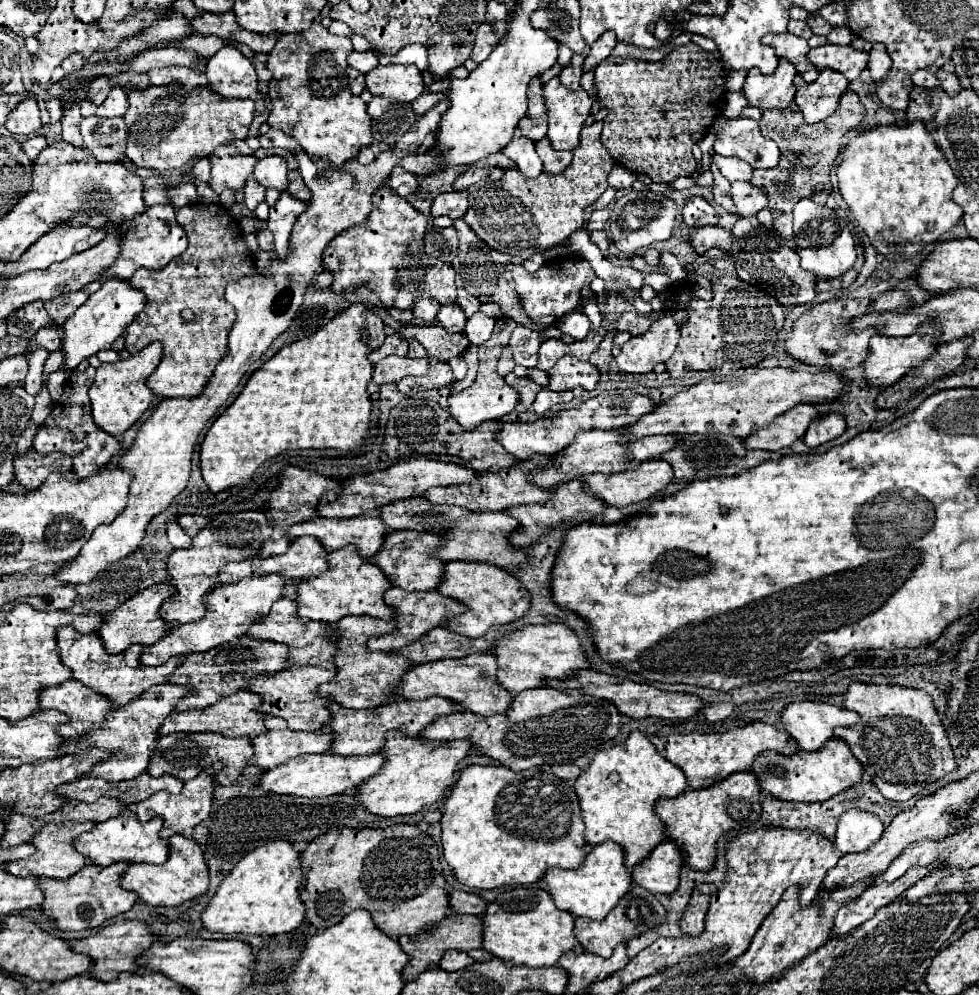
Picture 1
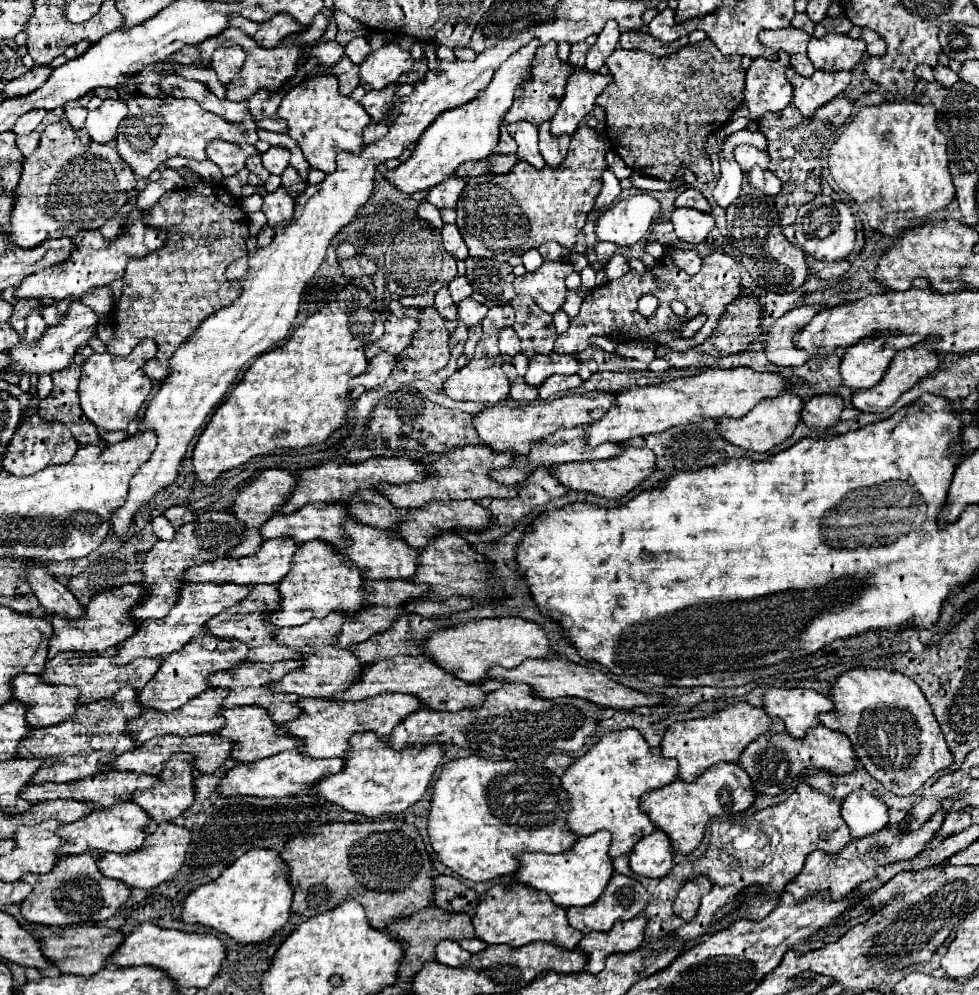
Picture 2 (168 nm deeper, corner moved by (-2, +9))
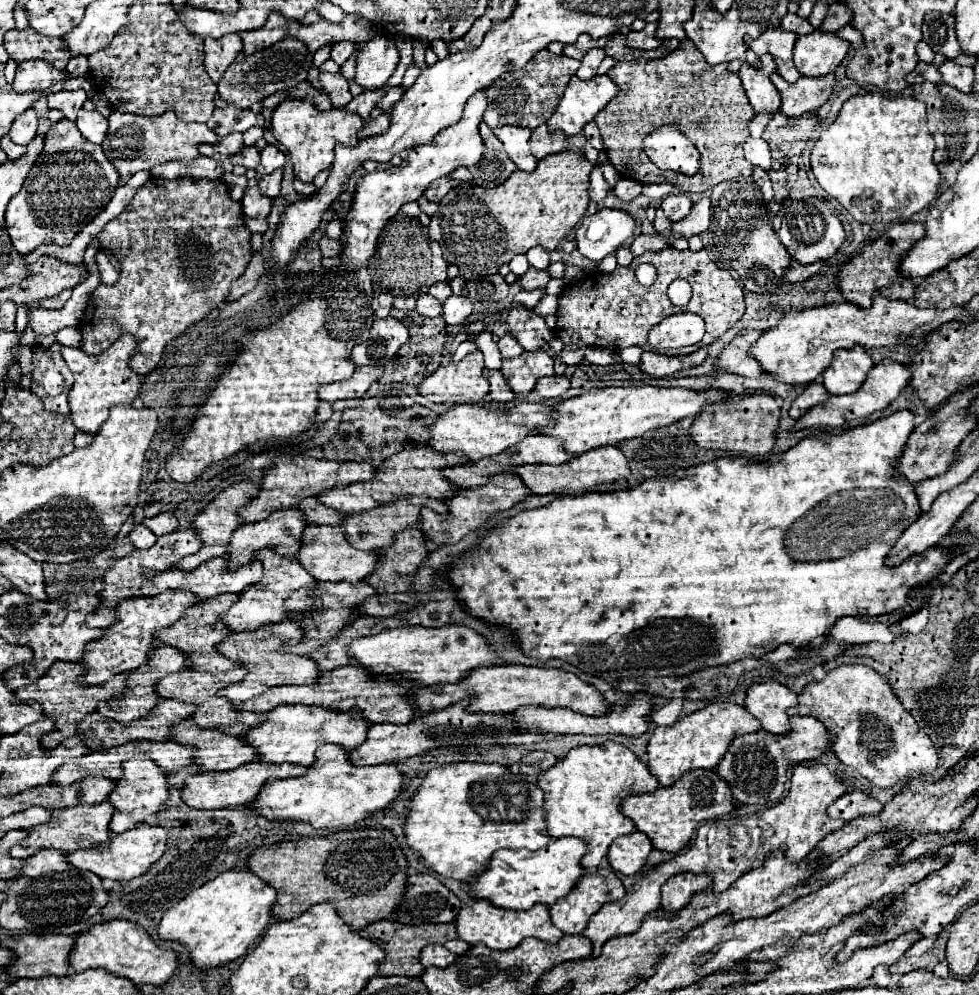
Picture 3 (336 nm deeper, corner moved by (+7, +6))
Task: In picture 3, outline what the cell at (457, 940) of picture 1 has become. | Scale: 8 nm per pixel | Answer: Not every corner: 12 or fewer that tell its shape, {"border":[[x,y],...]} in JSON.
{"border":[[376,921],[360,931],[386,951],[378,975],[420,977],[420,951],[456,923]]}

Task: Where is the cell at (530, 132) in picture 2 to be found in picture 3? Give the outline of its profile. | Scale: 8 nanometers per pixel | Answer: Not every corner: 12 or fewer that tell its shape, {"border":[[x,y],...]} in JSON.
{"border":[[498,127],[494,135],[520,171],[534,171],[526,127]]}

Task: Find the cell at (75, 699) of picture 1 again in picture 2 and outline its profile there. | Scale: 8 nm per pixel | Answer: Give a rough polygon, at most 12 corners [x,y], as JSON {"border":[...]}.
{"border":[[35,674],[11,680],[27,704],[27,724],[47,728],[77,710],[75,686],[43,684]]}

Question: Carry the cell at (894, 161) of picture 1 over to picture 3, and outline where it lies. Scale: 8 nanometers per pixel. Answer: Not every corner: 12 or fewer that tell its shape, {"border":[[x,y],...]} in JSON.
{"border":[[854,95],[816,139],[812,171],[884,231],[942,179],[926,107]]}

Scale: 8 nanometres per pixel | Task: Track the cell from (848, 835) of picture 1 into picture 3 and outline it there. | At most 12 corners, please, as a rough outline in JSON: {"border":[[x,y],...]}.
{"border":[[862,791],[844,793],[828,807],[846,823],[878,815],[882,803]]}

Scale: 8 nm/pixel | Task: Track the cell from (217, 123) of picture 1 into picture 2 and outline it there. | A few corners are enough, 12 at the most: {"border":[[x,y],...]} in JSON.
{"border":[[133,96],[117,150],[147,178],[165,160],[206,159],[211,140],[255,144],[195,100]]}

